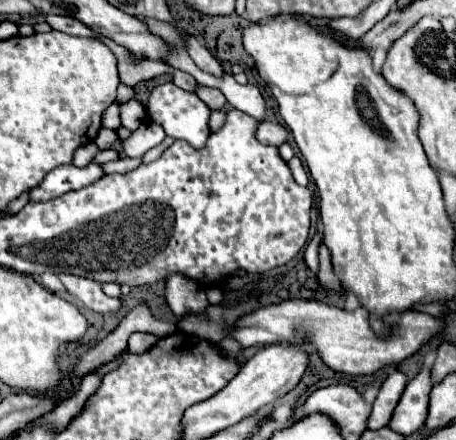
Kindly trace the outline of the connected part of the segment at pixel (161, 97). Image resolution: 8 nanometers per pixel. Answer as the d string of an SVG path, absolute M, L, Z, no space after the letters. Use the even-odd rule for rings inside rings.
M163 83L157 85L151 93L149 93L149 101L147 101L147 115L153 123L161 125L165 135L171 139L181 139L187 141L193 149L201 149L209 135L209 117L211 117L211 109L195 95L189 91L179 89L175 83Z

